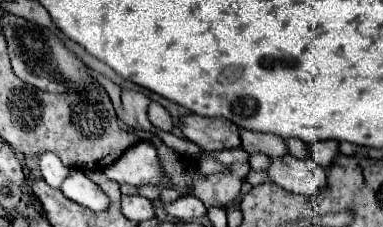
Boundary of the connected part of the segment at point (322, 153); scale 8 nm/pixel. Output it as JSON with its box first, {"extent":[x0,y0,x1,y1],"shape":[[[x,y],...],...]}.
{"extent":[307,139,339,169],"shape":[[[333,139],[320,141],[319,143],[311,143],[307,147],[309,147],[309,155],[313,157],[313,161],[317,165],[321,165],[323,169],[329,169],[333,157],[339,153],[339,143],[333,141]]]}

